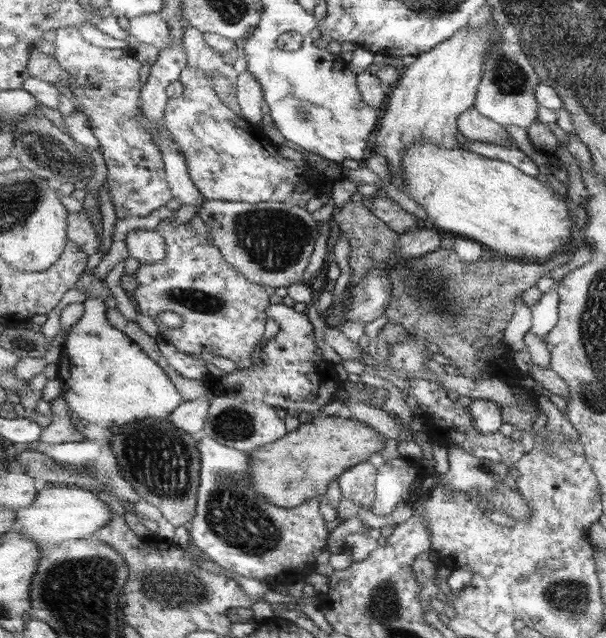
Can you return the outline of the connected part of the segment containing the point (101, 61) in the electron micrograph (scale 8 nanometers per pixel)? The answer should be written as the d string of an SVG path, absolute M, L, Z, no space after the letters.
M60 27L55 29L54 47L56 53L54 59L60 61L62 68L72 74L69 89L76 97L76 109L84 112L90 118L90 127L94 135L98 136L102 143L102 154L108 170L106 183L109 186L109 196L112 199L117 220L130 218L131 216L148 217L156 209L165 206L174 198L167 181L167 171L163 161L163 152L154 137L142 127L142 101L141 93L144 85L140 81L140 63L132 55L131 49L105 49L88 43L75 27Z

